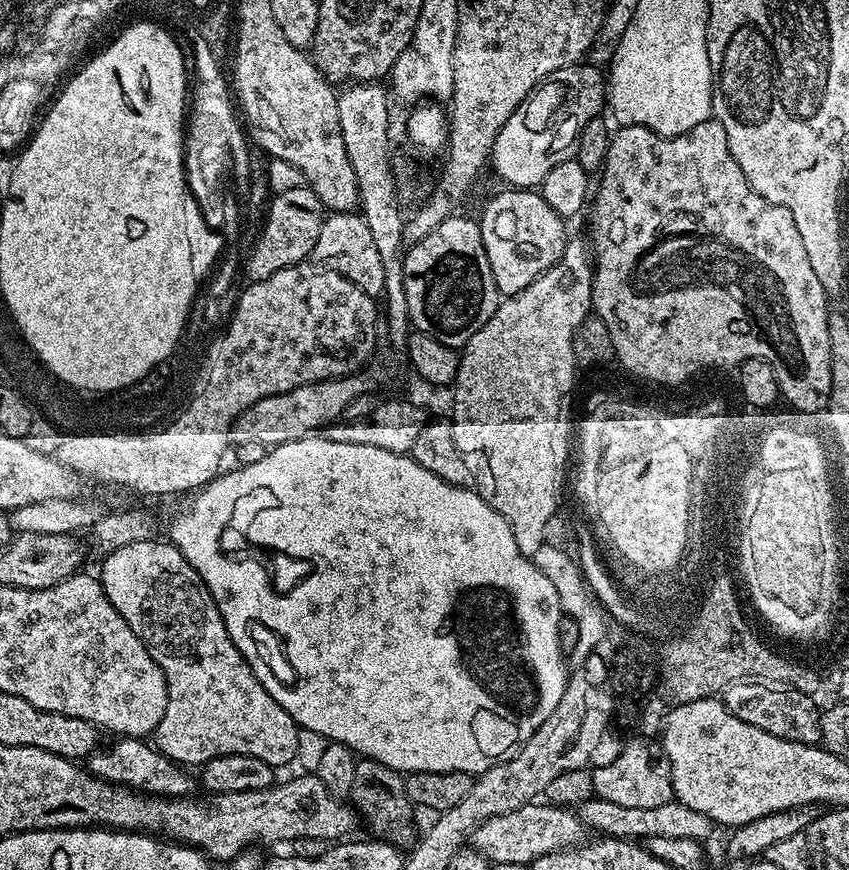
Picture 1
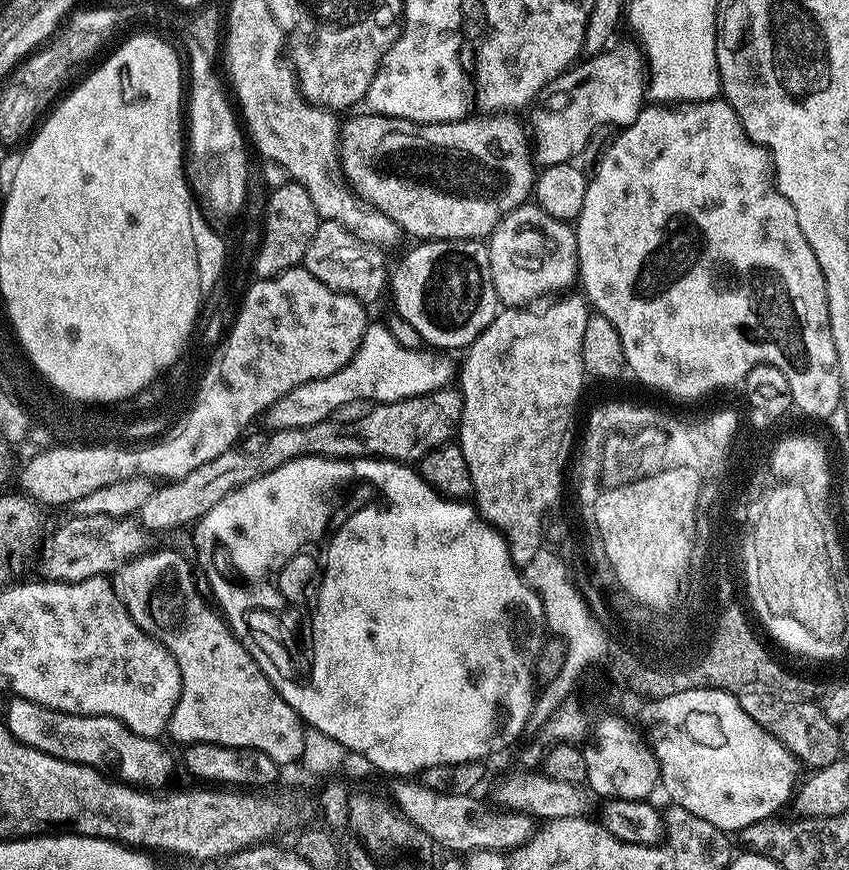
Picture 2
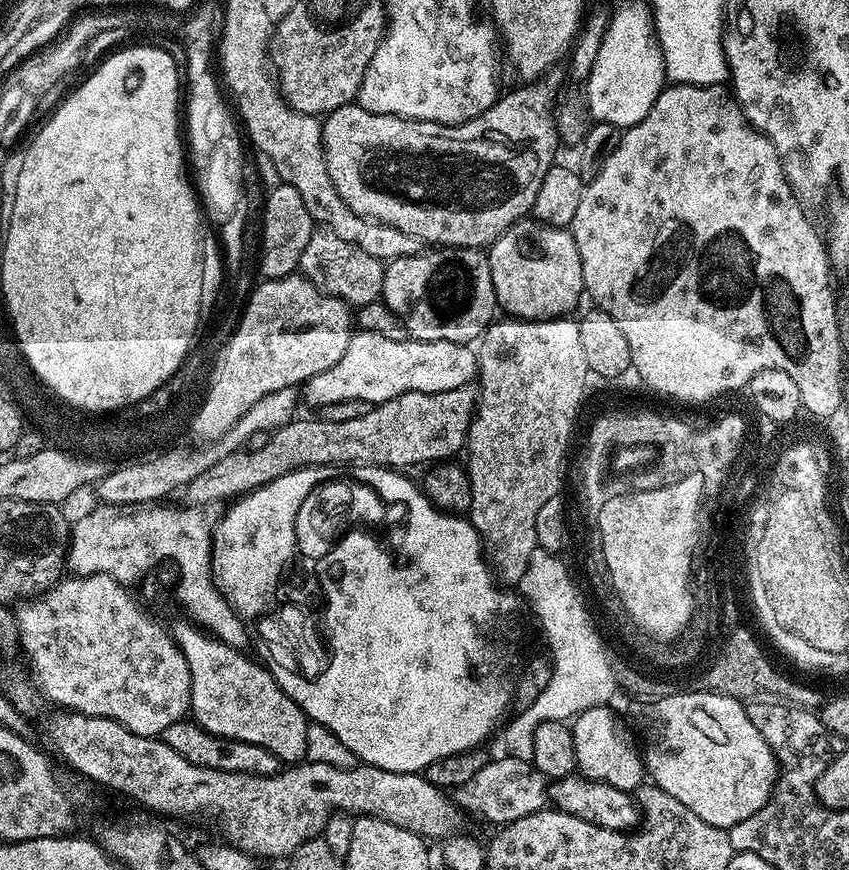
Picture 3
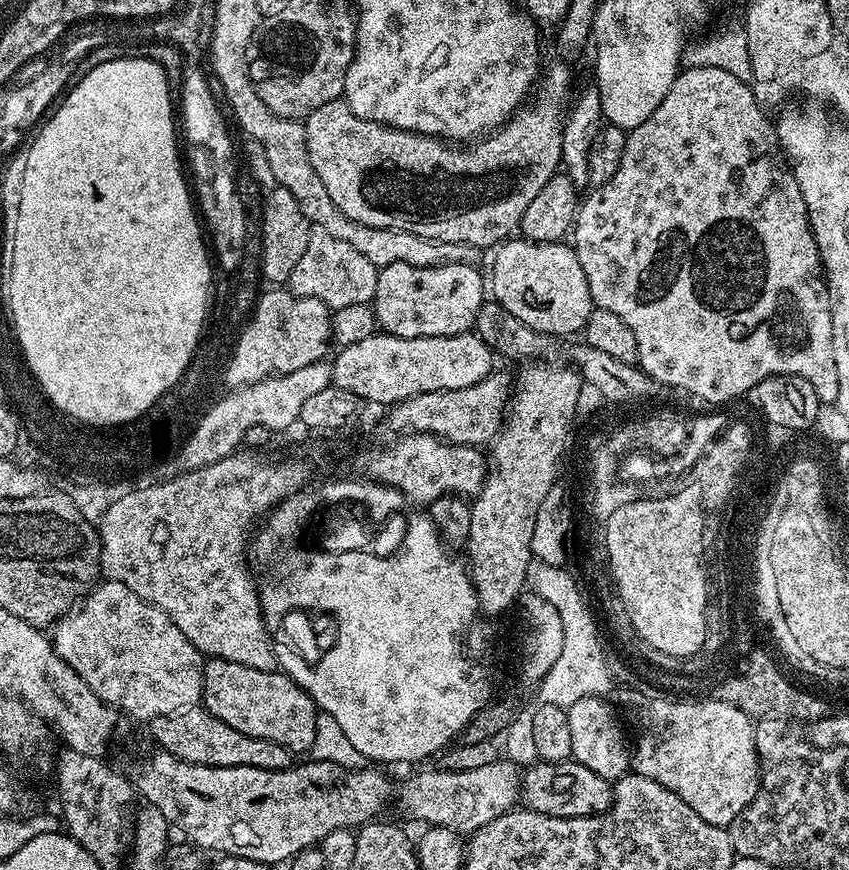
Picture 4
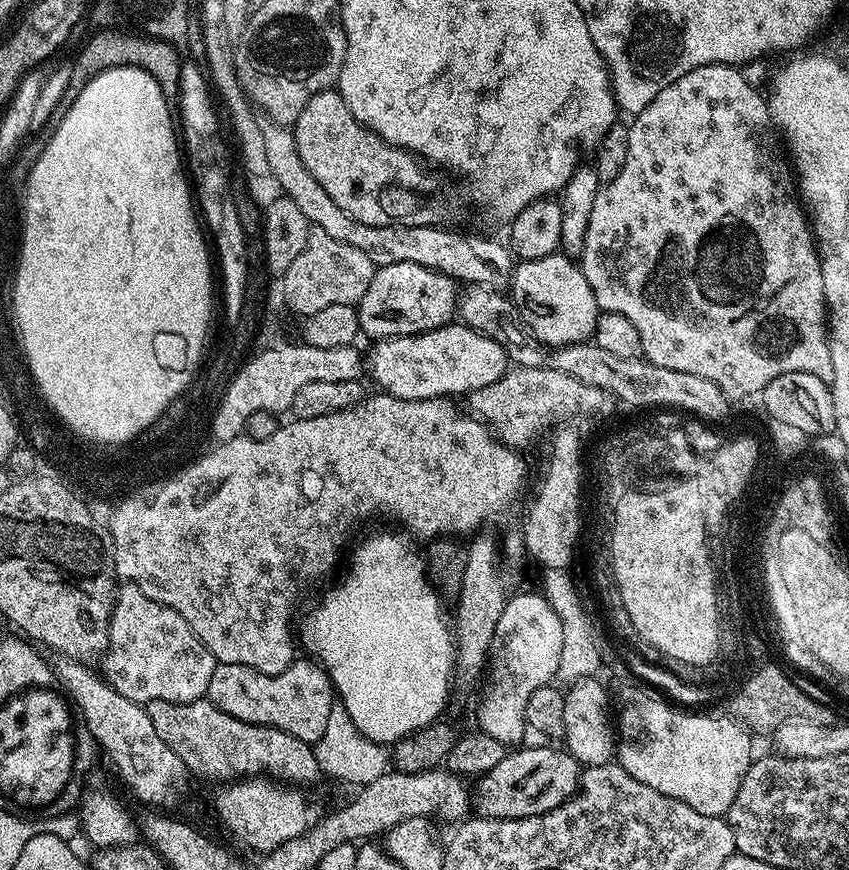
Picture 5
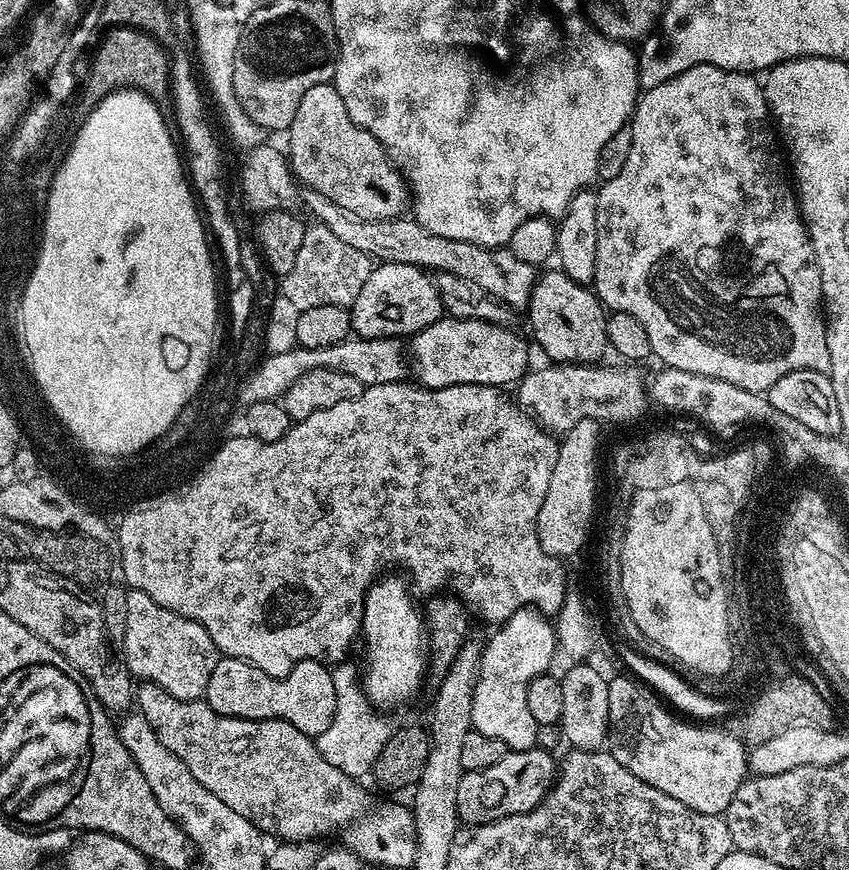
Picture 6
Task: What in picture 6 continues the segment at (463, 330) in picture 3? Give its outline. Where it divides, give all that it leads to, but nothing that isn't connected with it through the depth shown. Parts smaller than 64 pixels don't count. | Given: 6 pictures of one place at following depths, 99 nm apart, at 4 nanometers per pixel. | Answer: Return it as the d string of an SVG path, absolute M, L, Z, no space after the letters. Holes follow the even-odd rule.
M383 262L373 267L350 311L352 331L361 340L411 338L445 315L434 279L425 269L413 264Z

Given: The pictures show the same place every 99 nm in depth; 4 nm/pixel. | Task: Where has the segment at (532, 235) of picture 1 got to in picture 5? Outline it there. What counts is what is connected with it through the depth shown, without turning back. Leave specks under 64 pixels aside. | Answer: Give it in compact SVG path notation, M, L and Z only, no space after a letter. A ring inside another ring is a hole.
M567 255L520 260L512 270L510 299L524 327L549 348L582 344L595 337L600 307L590 290L590 282L586 282L583 267Z

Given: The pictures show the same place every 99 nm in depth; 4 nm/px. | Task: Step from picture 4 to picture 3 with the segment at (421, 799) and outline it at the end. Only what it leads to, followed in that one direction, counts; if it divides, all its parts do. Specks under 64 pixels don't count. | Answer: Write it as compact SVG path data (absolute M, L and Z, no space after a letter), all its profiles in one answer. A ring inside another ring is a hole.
M507 754L501 757L501 760L489 759L488 764L482 766L482 770L478 770L478 774L470 782L455 789L456 803L469 817L477 816L488 824L496 824L495 826L503 826L518 818L545 811L550 800L549 781L529 761Z

